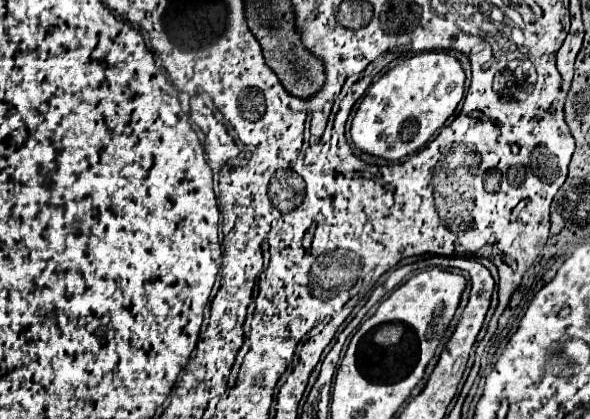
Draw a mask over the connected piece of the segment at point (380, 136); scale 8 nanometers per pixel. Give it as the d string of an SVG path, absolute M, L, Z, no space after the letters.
M422 52L374 82L362 98L358 112L352 120L352 142L358 150L384 158L402 160L424 148L436 130L454 114L464 94L464 72L460 62L448 52Z

